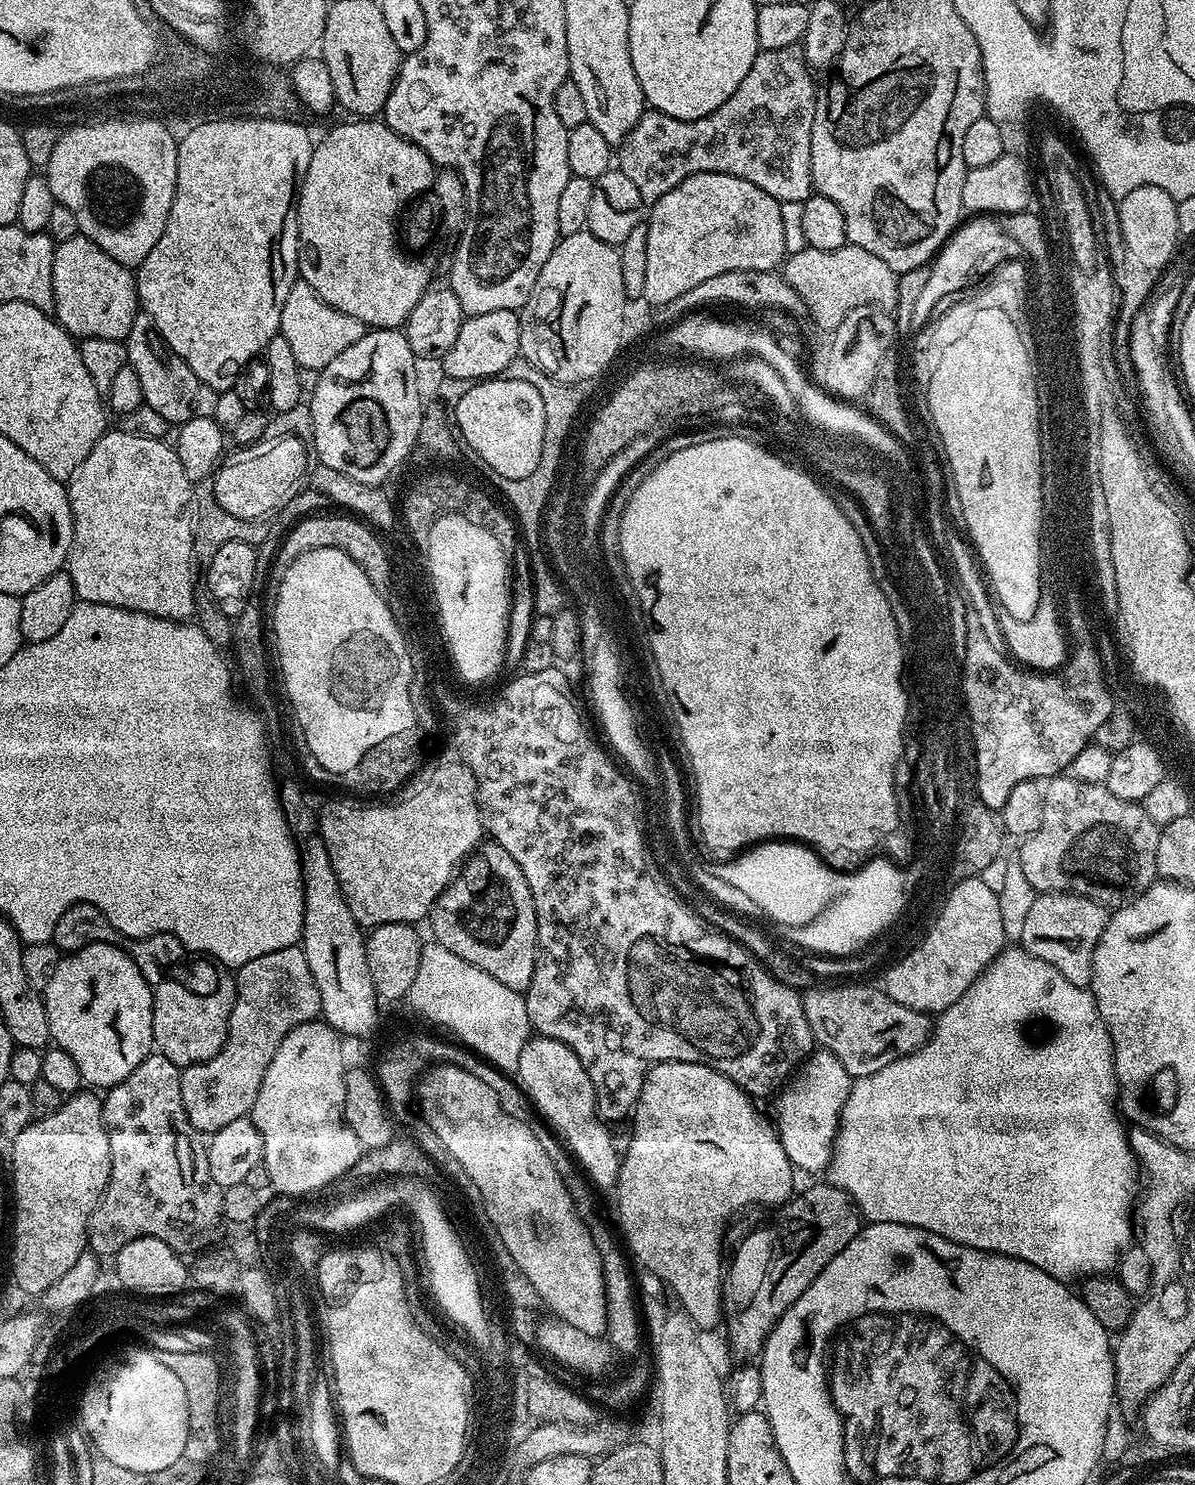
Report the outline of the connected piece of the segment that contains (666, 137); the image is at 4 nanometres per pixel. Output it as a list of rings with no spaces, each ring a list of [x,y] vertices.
[[[799,47],[757,51],[750,74],[746,74],[746,78],[742,78],[738,90],[734,90],[734,94],[730,94],[730,98],[726,98],[726,102],[722,102],[722,106],[718,106],[718,110],[714,110],[697,120],[679,120],[655,110],[645,110],[638,118],[637,124],[626,133],[624,140],[618,145],[618,170],[622,174],[626,174],[626,178],[630,178],[630,182],[634,182],[634,186],[638,186],[638,194],[642,194],[645,202],[654,202],[658,198],[662,198],[662,194],[674,190],[674,186],[678,186],[678,182],[682,182],[688,176],[703,172],[717,172],[718,174],[730,174],[734,178],[742,178],[746,182],[754,182],[754,186],[758,186],[758,190],[766,190],[766,194],[770,194],[781,204],[786,202],[803,204],[814,192],[812,167],[810,166],[810,138],[812,137],[812,127],[818,111],[818,104],[816,105],[816,84],[812,81],[812,77],[814,77],[813,73],[810,71],[809,64]]]

